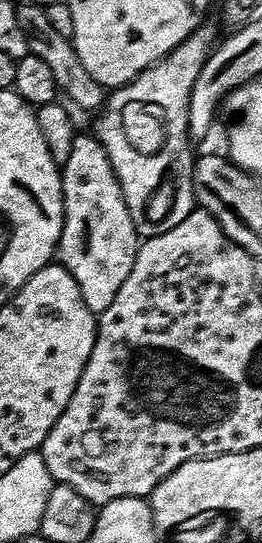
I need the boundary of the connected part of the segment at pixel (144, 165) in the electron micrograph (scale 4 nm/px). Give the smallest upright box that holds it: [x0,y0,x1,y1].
[94,24,218,239]

